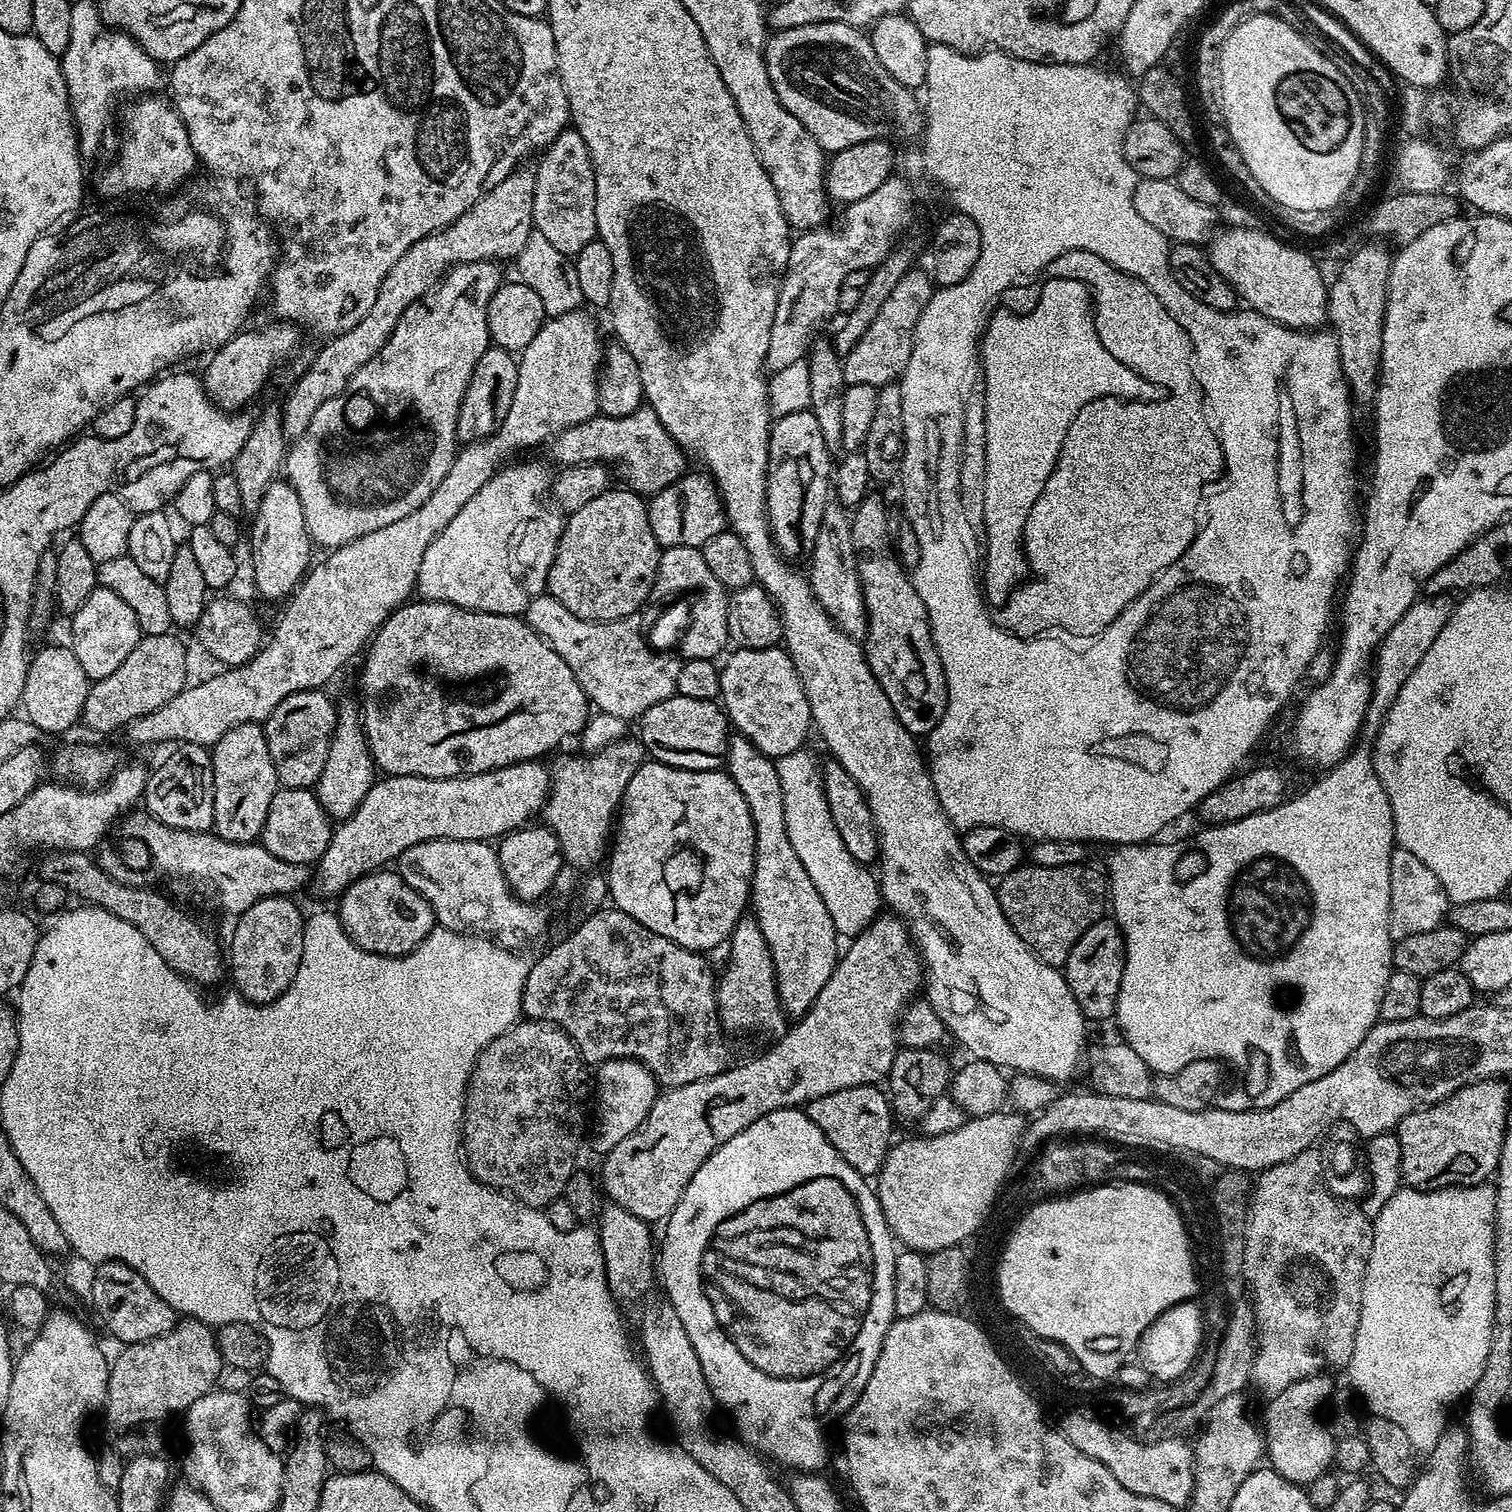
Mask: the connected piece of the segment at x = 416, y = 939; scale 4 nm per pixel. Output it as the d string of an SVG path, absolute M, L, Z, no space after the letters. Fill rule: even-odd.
M377 870L361 876L339 897L338 915L346 934L359 948L383 956L413 952L434 927L432 908L396 870Z

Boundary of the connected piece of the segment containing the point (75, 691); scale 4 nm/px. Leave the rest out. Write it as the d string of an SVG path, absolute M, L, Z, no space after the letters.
M71 647L44 648L28 662L28 673L22 690L23 715L42 734L64 732L81 723L89 687L86 670L82 670Z

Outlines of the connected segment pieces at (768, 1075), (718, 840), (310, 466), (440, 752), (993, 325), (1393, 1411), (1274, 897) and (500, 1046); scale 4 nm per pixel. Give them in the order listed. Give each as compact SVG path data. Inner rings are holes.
M895 914L877 916L872 925L849 944L852 945L845 952L843 949L826 986L822 986L822 994L814 998L808 1013L799 1017L793 1023L796 1025L793 1028L791 1025L769 1052L754 1057L749 1064L740 1064L737 1068L736 1065L729 1066L722 1074L670 1088L657 1095L642 1126L606 1153L608 1165L604 1168L602 1188L608 1191L608 1198L613 1203L643 1220L667 1221L674 1206L678 1206L678 1198L682 1198L682 1190L686 1190L702 1162L706 1162L716 1148L734 1138L734 1134L758 1122L758 1118L779 1108L807 1106L814 1099L847 1087L879 1085L887 1077L898 1051L900 1018L905 1008L917 999L919 992L916 991L919 988L921 991L926 973L920 953L908 934L908 925Z
M649 759L641 764L640 769L630 778L624 796L620 799L618 819L614 824L614 839L610 844L610 851L606 856L606 875L608 879L608 895L611 903L620 908L634 922L642 922L646 930L654 930L654 934L662 934L662 938L670 938L678 946L688 948L692 952L701 954L711 953L711 948L716 948L731 937L736 924L745 915L750 904L750 889L752 887L752 867L754 866L754 822L750 818L750 810L746 806L746 798L742 790L738 790L735 782L728 777L727 771L695 772L682 770L669 764L660 764L654 759Z
M483 260L482 262L455 264L448 269L440 277L440 283L431 292L424 295L422 299L414 301L410 306L406 306L402 318L398 318L398 326L394 326L394 330L386 342L386 346L382 346L382 350L378 350L378 354L374 358L370 358L370 362L366 362L366 366L362 366L354 374L354 378L350 378L350 382L342 390L342 394L338 394L334 398L322 402L322 406L318 406L318 414L314 414L314 418L310 418L310 426L306 426L306 434L299 436L294 441L294 446L287 449L286 480L292 485L298 496L298 502L302 504L302 518L306 518L306 530L312 537L313 545L320 547L321 544L324 550L341 548L343 544L354 542L374 530L382 530L382 526L390 526L390 522L398 522L398 518L406 518L406 514L418 510L418 506L422 506L426 502L426 498L430 498L430 494L434 494L434 490L438 490L438 482L442 482L442 478L446 478L450 466L456 461L458 451L456 423L458 422L460 404L464 401L466 394L466 386L474 374L474 366L478 366L478 358L482 358L482 354L486 354L486 350L490 347L488 303L492 295L500 289L502 283L500 268L501 265L495 260Z
M417 599L417 604L413 602L405 602L400 605L396 611L388 615L387 620L376 630L376 635L372 637L366 648L364 660L364 685L360 688L360 696L358 695L358 711L362 717L364 726L364 736L368 740L368 753L372 755L372 763L377 769L380 768L381 773L388 776L421 776L422 778L434 778L441 780L442 778L454 778L455 776L473 776L474 774L482 774L489 772L495 768L505 768L511 764L521 764L523 760L540 760L544 758L551 748L559 746L563 740L568 740L571 736L579 737L584 729L585 724L590 717L590 701L588 695L582 690L582 686L578 682L578 678L574 678L574 674L570 670L570 666L566 666L566 662L552 649L543 638L532 629L529 624L520 616L503 616L502 614L494 614L493 612L473 612L467 608L459 608L453 604L448 604L445 600L426 600Z
M1051 278L1045 279L1040 285L1040 300L1032 313L1025 316L1019 316L1016 313L1005 310L997 310L984 325L982 339L980 342L980 358L982 361L982 375L986 382L986 502L984 503L984 527L982 529L982 544L988 549L982 552L982 591L986 597L987 603L992 606L1003 606L1009 603L1012 593L1018 588L1025 579L1027 571L1027 561L1024 559L1024 527L1026 518L1030 514L1032 507L1038 502L1038 494L1046 486L1054 466L1058 462L1058 454L1066 446L1064 439L1069 439L1070 422L1086 406L1095 400L1101 400L1103 396L1116 396L1119 400L1162 400L1166 393L1162 386L1146 382L1134 370L1130 370L1106 346L1102 346L1100 335L1096 332L1096 321L1094 319L1094 305L1088 287L1082 282L1074 282L1070 278Z
M1491 1183L1462 1184L1455 1188L1439 1188L1423 1192L1417 1188L1401 1186L1380 1213L1372 1220L1372 1245L1366 1274L1362 1282L1362 1310L1358 1322L1358 1334L1354 1338L1354 1354L1350 1358L1346 1375L1356 1392L1368 1403L1373 1416L1390 1418L1406 1430L1410 1446L1418 1454L1427 1454L1438 1446L1438 1438L1444 1433L1446 1421L1443 1412L1455 1400L1463 1401L1476 1389L1476 1384L1486 1370L1486 1358L1490 1354L1492 1334L1496 1330L1496 1189Z
M1273 808L1266 810L1259 816L1242 818L1239 824L1218 824L1209 827L1208 832L1200 832L1193 840L1180 840L1176 848L1152 848L1156 846L1116 846L1112 852L1112 876L1110 872L1110 912L1118 921L1120 931L1124 933L1126 945L1126 959L1124 961L1124 973L1122 974L1122 986L1120 987L1120 1003L1118 1005L1118 1021L1120 1020L1120 1032L1123 1043L1129 1044L1151 1068L1153 1073L1176 1073L1184 1066L1196 1059L1208 1059L1208 1052L1224 1052L1224 1060L1227 1056L1236 1056L1236 1060L1244 1060L1244 1064L1252 1064L1256 1068L1256 1084L1272 1084L1272 1080L1292 1080L1288 1088L1298 1090L1306 1082L1318 1078L1322 1074L1330 1074L1334 1066L1346 1062L1354 1050L1366 1038L1369 1027L1378 1020L1378 1001L1384 993L1386 977L1394 971L1392 966L1393 939L1388 929L1390 918L1390 858L1394 845L1388 841L1388 815L1392 812L1275 812Z
M524 1018L478 1054L464 1094L464 1158L474 1178L508 1193L526 1206L544 1210L563 1197L566 1182L577 1170L576 1155L580 1152L580 1143L583 1140L585 1143L589 1120L590 1068L576 1049L576 1043L556 1024Z

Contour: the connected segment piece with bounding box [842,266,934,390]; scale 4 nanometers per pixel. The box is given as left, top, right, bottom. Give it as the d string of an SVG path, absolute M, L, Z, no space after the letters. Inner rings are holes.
M918 266L905 274L894 292L890 294L878 311L878 316L871 322L869 329L858 339L857 344L843 357L844 383L874 386L877 390L883 384L899 381L906 366L910 362L910 350L914 342L914 330L918 326L918 318L926 310L926 302L930 302L934 291L934 280L927 271Z

